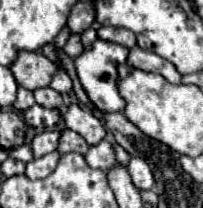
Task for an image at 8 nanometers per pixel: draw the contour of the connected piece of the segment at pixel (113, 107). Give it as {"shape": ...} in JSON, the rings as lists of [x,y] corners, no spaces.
{"shape":[[[96,39],[90,49],[84,49],[76,59],[74,59],[74,67],[76,67],[76,73],[78,73],[78,79],[86,91],[86,95],[90,97],[90,101],[100,109],[100,111],[122,111],[124,109],[124,99],[120,97],[118,93],[118,65],[125,63],[129,55],[129,49],[116,45],[116,43],[110,43],[110,41],[102,41],[102,39]]]}

